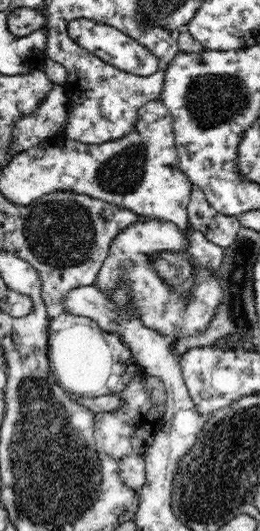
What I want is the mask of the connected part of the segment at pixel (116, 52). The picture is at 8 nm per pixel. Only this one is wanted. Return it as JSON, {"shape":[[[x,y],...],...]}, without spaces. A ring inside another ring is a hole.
{"shape":[[[76,18],[67,24],[67,32],[69,38],[72,38],[81,48],[86,48],[103,62],[111,64],[123,72],[137,76],[151,76],[158,69],[157,57],[150,50],[113,26],[93,19]]]}

